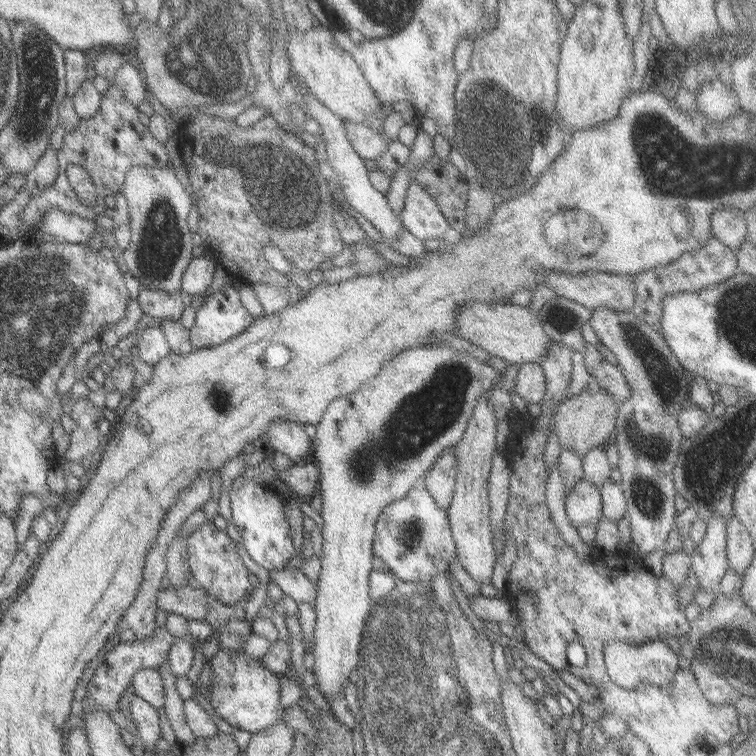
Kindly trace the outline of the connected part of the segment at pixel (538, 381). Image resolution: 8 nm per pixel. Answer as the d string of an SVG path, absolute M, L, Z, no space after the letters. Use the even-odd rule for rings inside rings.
M539 363L520 364L515 392L526 403L542 404L547 385L545 380L543 368Z

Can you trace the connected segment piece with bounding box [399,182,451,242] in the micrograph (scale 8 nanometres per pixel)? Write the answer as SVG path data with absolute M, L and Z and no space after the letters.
M415 182L409 183L399 218L403 228L422 242L428 239L444 239L446 231L451 228L432 196Z

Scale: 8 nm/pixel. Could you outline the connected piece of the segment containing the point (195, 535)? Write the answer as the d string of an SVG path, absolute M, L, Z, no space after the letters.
M212 522L204 523L202 526L194 529L185 542L187 546L187 565L189 566L189 572L194 576L198 586L204 589L207 594L210 594L216 601L226 604L235 605L238 602L242 602L244 598L252 594L256 584L251 584L248 579L248 569L243 563L243 560L238 555L237 545L234 543L228 533L217 529Z

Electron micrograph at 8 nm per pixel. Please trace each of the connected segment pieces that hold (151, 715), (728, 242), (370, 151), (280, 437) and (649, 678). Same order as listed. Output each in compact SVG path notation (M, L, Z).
M134 695L130 700L130 713L132 713L131 720L138 730L137 736L156 755L158 740L161 738L159 722L161 710Z
M732 209L720 210L710 217L712 236L733 251L747 240L747 224L743 214Z
M343 121L343 125L352 148L360 158L376 161L387 151L391 140L386 136L380 136L377 132L360 123Z
M276 419L269 424L266 434L270 446L276 452L286 455L295 464L309 460L312 453L312 440L305 431L305 425Z
M664 640L652 641L642 646L628 646L620 641L609 641L603 650L605 667L610 681L624 690L634 690L640 684L668 686L678 672L680 655L674 653Z

